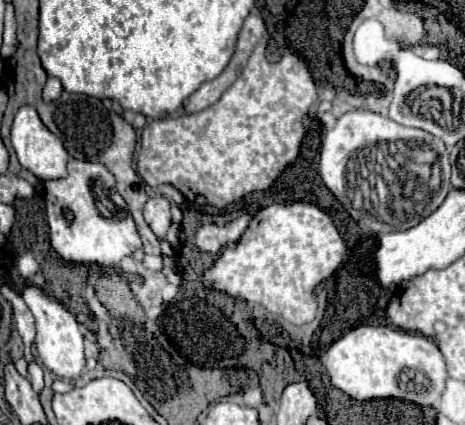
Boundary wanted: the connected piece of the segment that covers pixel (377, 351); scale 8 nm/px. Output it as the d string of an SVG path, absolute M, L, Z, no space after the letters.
M358 326L350 330L326 350L322 362L332 384L360 402L400 398L420 406L434 406L442 396L448 376L444 356L434 340L386 326Z

